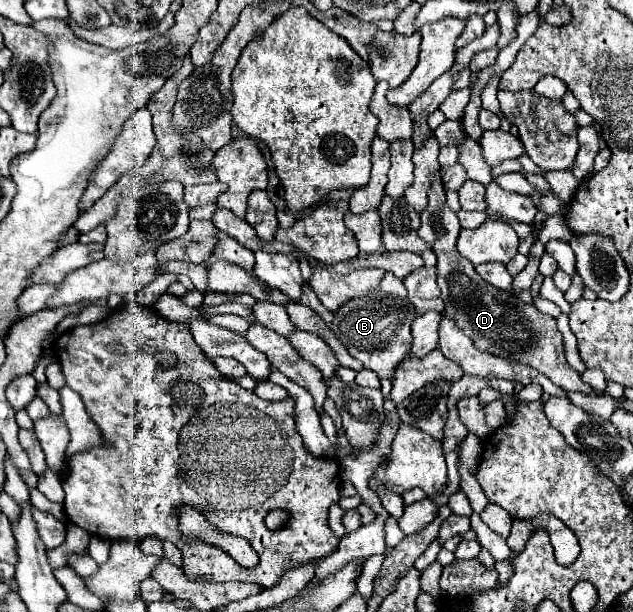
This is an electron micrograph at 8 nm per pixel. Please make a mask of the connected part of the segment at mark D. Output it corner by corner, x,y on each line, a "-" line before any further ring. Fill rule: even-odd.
435,172
435,182
429,190
429,206
423,210
419,236
433,248
437,256
437,284
441,288
441,298
445,302
445,316
451,318
479,350
487,350
489,354
515,360
521,364
529,364
531,368
545,374
551,382
565,388
567,392
581,394
597,394
589,384
585,384
577,370
567,364
563,352
563,340
555,326
555,318
539,312
533,304
525,304
519,300
515,292
503,292
479,278
473,264
457,252
457,238
461,226
457,214
445,202
445,188
439,180
439,172

